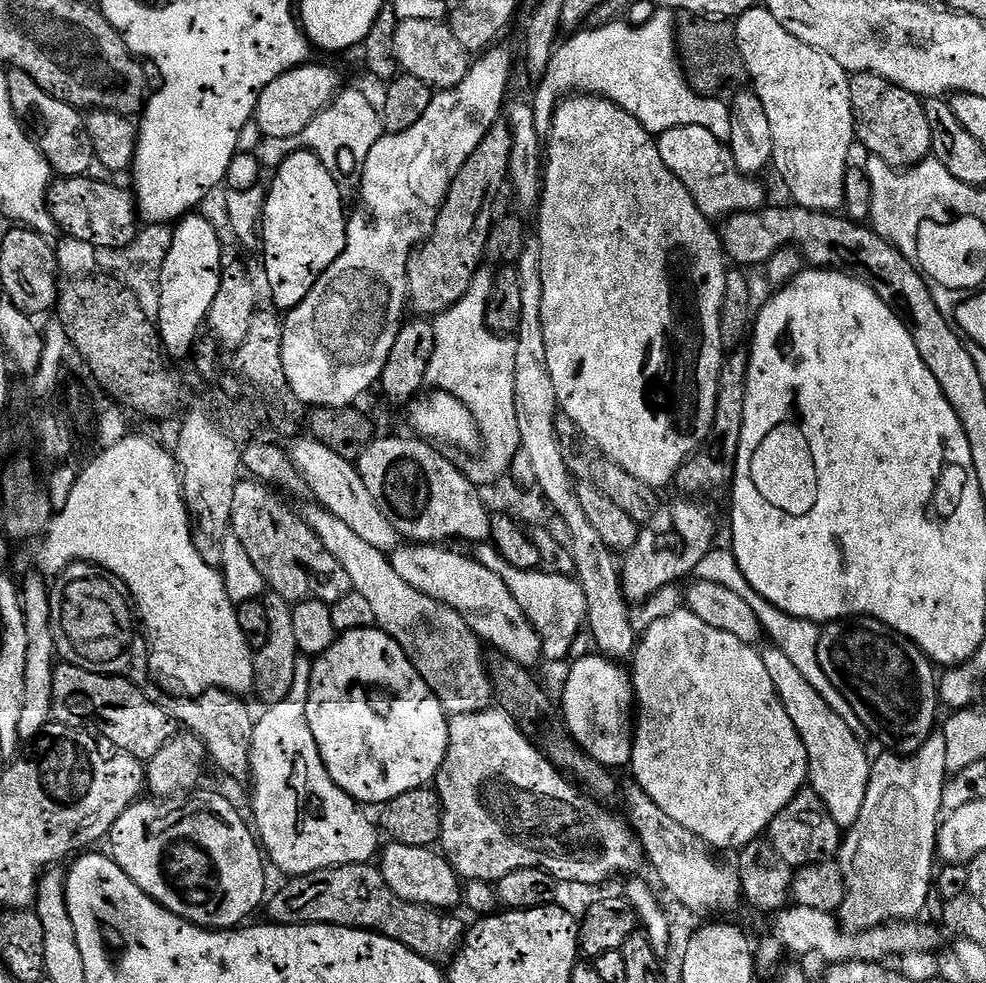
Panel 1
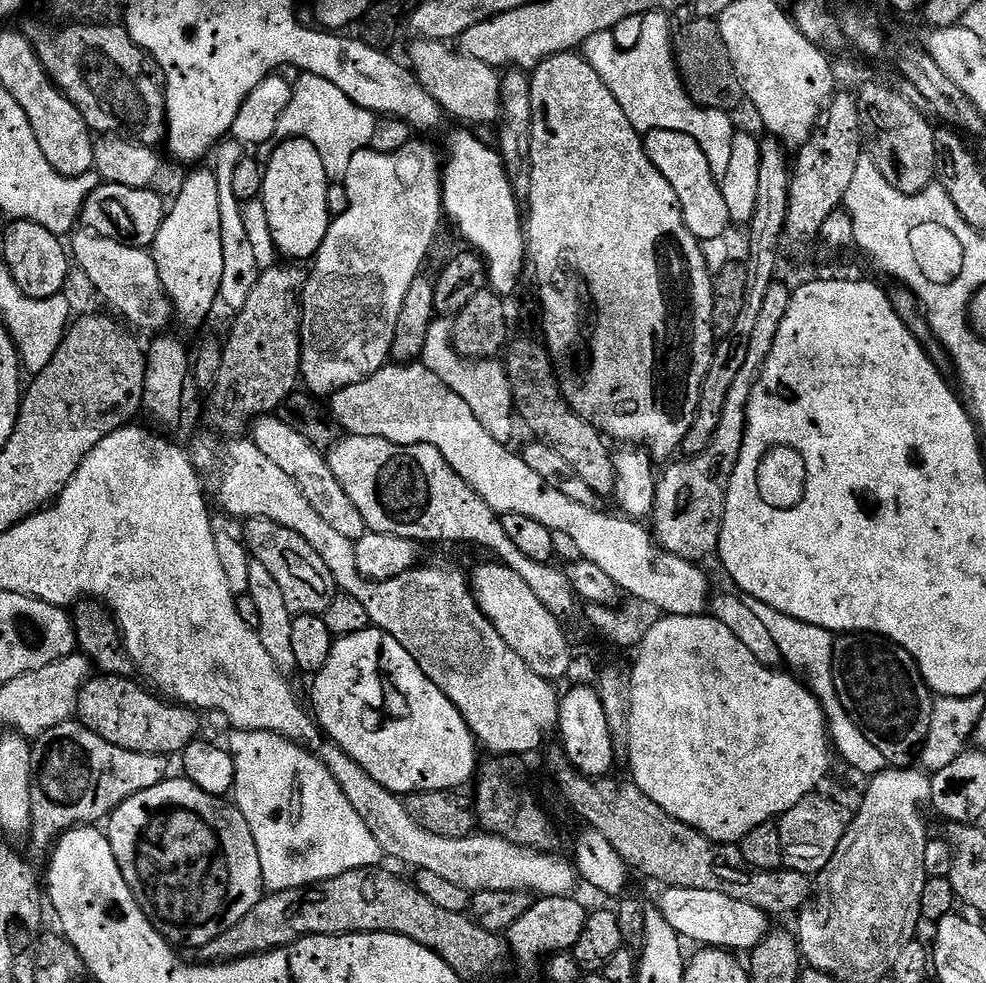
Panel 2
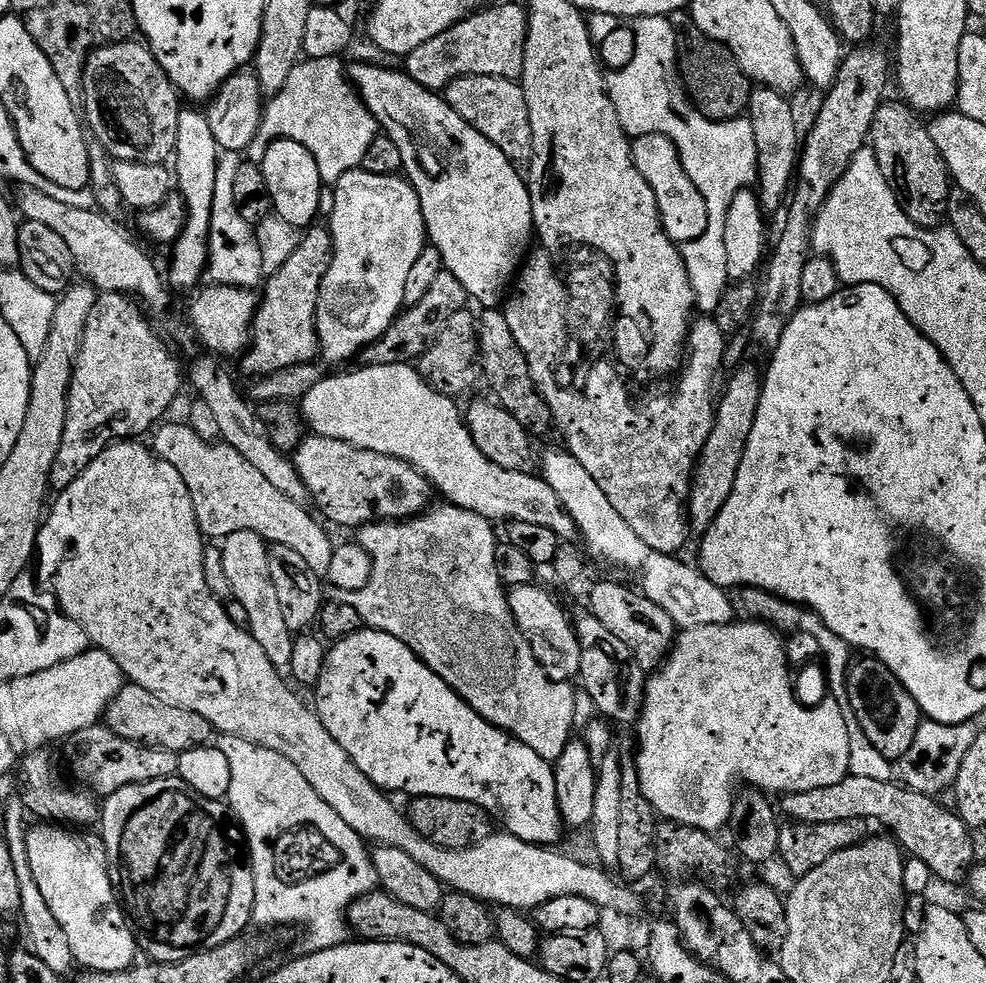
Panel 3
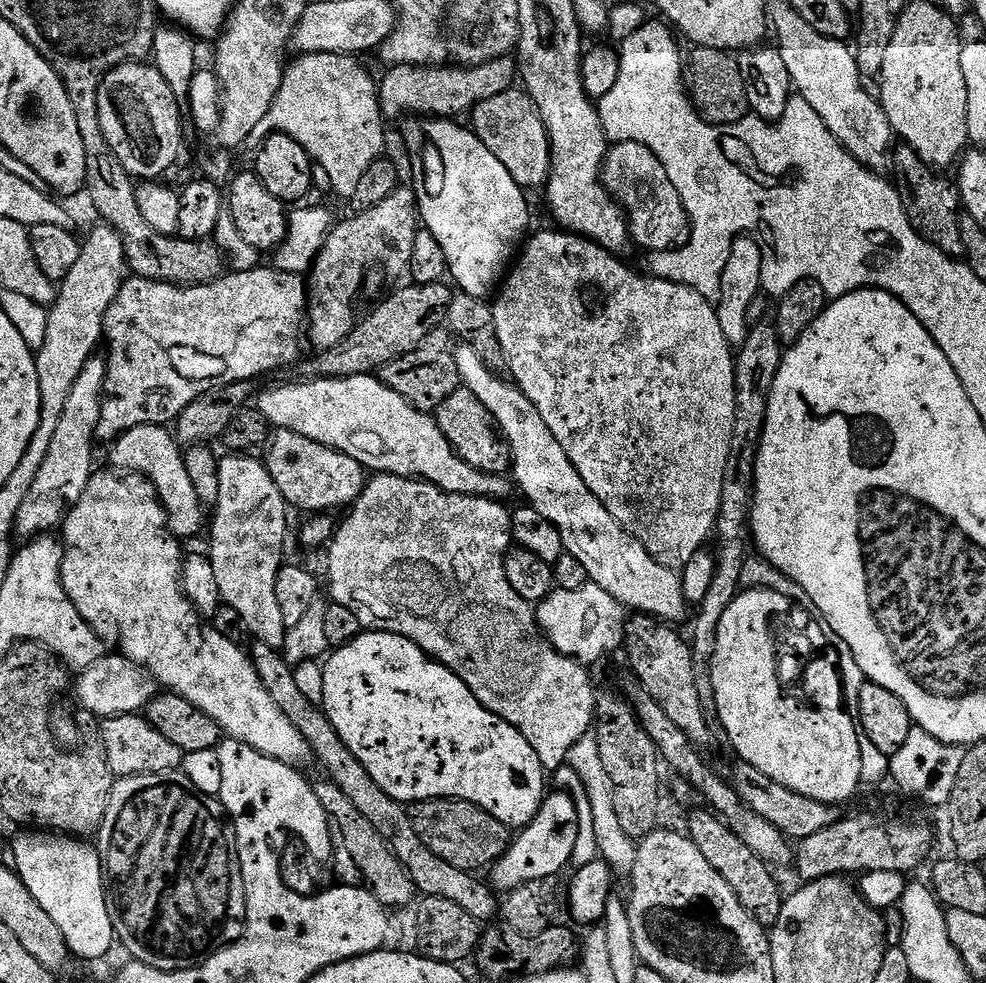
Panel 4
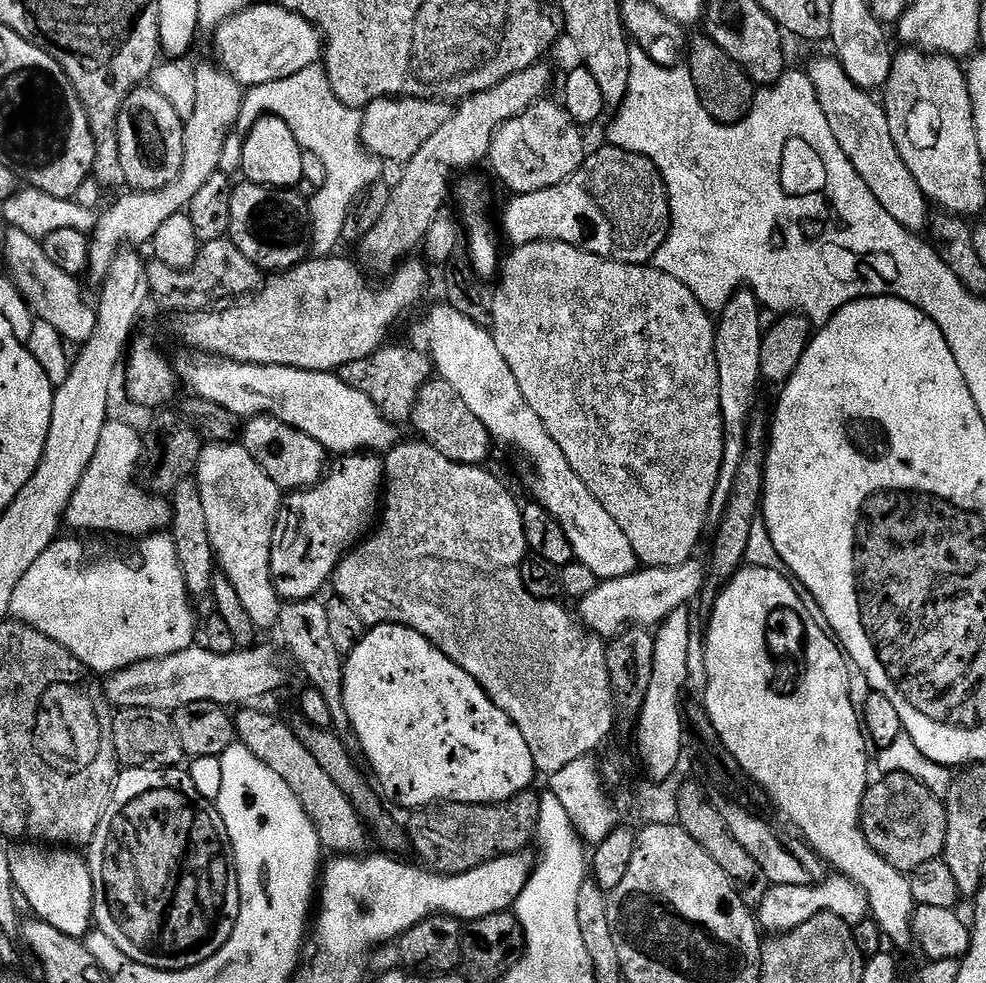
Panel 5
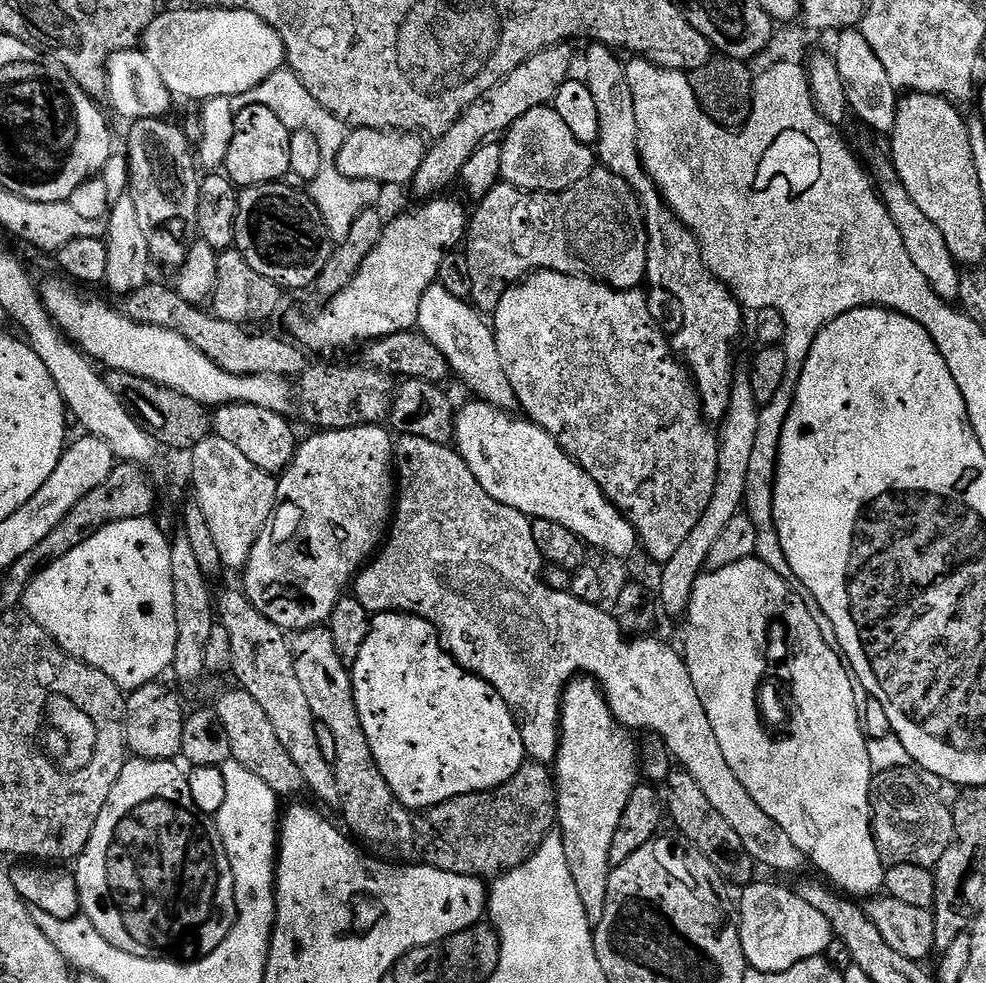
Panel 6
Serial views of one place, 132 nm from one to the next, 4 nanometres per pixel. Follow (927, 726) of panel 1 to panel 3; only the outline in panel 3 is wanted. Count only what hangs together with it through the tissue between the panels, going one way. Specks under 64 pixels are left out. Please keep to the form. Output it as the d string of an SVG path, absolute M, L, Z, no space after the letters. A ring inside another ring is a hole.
M860 654L848 666L847 686L849 706L858 718L858 724L865 731L866 738L874 744L875 749L891 762L899 762L914 746L914 734L918 734L918 726L922 713L918 702L898 682L898 678L883 662L871 654Z

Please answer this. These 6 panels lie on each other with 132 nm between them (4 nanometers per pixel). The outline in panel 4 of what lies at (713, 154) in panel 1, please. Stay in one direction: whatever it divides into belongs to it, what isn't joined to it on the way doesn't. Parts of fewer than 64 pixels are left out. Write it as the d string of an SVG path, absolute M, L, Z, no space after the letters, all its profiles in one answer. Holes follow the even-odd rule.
M638 142L613 143L604 159L602 179L612 199L624 209L633 245L645 248L645 253L670 252L681 248L692 237L692 226L682 206L674 182L666 174L662 162L646 146Z

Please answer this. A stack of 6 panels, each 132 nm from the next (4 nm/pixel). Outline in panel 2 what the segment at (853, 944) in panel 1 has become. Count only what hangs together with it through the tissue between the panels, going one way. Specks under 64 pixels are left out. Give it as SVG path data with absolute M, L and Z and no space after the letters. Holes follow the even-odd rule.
M664 888L661 893L659 912L666 918L666 922L670 922L677 936L685 941L693 940L696 946L748 954L770 931L768 913L746 902L738 902L738 898L726 898L726 894L717 894L714 890L689 888Z

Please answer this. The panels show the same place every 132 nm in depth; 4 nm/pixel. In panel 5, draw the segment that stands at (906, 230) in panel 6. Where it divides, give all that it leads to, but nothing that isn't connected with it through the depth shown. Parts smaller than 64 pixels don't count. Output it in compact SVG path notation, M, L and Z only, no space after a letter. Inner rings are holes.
M835 58L816 60L807 65L806 71L814 86L818 106L822 106L822 114L826 114L826 122L830 122L830 131L834 133L834 138L838 138L838 146L842 146L842 154L850 158L850 166L854 166L858 178L862 178L870 194L878 198L878 206L882 206L882 210L886 210L898 226L917 234L923 233L923 228L925 231L930 224L930 202L922 194L918 182L914 182L910 170L906 170L906 162L902 162L894 146L894 138L890 138L890 122L881 101L854 86Z

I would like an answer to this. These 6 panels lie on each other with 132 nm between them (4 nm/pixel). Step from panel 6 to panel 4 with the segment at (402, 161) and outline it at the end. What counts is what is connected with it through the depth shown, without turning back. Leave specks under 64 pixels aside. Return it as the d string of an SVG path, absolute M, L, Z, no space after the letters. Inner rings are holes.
M511 55L502 58L494 58L485 64L475 64L473 68L463 66L421 66L419 64L394 64L387 69L388 72L378 84L380 93L380 110L385 117L392 116L403 117L405 114L411 114L416 118L456 118L459 112L467 113L476 107L477 104L486 102L486 98L494 98L506 90L514 87L518 80L518 64Z

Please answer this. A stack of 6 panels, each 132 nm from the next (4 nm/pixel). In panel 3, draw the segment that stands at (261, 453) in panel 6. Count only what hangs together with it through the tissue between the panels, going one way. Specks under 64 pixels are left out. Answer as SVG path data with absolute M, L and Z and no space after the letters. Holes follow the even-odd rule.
M315 434L305 435L300 447L294 453L294 463L304 485L308 487L311 499L313 501L316 499L321 510L334 523L341 524L344 528L359 530L366 524L382 520L411 520L413 516L427 512L433 503L433 486L414 465L393 456L355 448L341 440Z

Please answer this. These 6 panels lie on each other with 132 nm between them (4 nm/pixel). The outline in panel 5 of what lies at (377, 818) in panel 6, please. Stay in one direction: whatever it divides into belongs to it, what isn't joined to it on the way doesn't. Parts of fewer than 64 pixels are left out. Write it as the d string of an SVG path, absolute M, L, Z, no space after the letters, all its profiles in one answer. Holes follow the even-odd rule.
M323 599L293 600L285 603L280 609L280 623L278 633L284 639L290 655L296 659L302 675L308 679L307 683L326 698L326 705L332 715L332 728L337 733L351 733L352 723L346 714L344 705L344 662L345 657L334 646L330 639L330 618L328 606Z

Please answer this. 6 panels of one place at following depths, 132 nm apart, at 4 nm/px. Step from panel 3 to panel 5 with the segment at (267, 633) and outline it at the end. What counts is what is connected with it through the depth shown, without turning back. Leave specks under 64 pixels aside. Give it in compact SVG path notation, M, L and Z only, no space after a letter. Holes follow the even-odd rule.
M240 442L205 443L200 449L194 479L202 494L202 507L206 510L206 526L210 530L210 542L213 552L216 553L219 571L226 578L230 578L242 607L246 609L246 614L250 614L250 622L254 622L257 630L275 629L280 623L282 601L272 581L270 554L276 533L276 520L282 507L282 490L274 482L270 482L266 470L262 470L262 466L258 466L254 458L250 458L250 454Z

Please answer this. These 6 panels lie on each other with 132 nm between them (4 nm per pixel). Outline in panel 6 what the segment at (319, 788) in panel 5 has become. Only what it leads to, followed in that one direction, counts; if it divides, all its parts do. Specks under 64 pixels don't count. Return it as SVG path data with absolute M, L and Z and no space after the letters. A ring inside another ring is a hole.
M236 686L233 689L233 692L222 693L220 701L214 704L222 726L226 726L226 738L230 738L232 759L237 760L243 768L249 768L258 778L262 778L262 782L266 782L266 786L270 786L270 790L274 790L277 797L285 798L284 796L292 796L295 792L304 792L306 787L302 774L293 759L286 754L285 747L278 742L265 711L243 688Z

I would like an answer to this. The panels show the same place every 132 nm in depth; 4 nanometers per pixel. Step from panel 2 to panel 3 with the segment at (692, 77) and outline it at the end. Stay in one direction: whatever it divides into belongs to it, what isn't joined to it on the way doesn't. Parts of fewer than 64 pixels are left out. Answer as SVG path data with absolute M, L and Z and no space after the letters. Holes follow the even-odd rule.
M687 11L676 13L671 17L671 22L676 31L676 67L680 70L680 78L684 91L688 93L688 99L707 120L734 120L743 117L754 85L742 70L742 66L738 66L734 54L730 54L730 50L722 42L702 34L702 30L698 30L698 26L692 23L692 17Z

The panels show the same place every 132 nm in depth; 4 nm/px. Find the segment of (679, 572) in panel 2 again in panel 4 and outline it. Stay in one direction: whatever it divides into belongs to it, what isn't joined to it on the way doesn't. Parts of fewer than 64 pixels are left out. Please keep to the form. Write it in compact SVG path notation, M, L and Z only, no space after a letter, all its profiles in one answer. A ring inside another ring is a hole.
M372 374L339 376L337 380L284 382L281 388L266 389L260 396L258 407L273 429L288 428L294 434L302 434L314 442L322 442L322 446L333 448L342 454L350 454L350 458L357 460L364 469L376 474L385 472L407 476L413 480L425 480L438 486L443 492L486 496L501 502L507 501L507 496L514 492L513 485L503 475L483 472L467 464L452 449L450 442L446 442L446 434L442 434L442 430L436 425L435 415L418 411L413 404L408 403L405 396L398 394L383 379Z

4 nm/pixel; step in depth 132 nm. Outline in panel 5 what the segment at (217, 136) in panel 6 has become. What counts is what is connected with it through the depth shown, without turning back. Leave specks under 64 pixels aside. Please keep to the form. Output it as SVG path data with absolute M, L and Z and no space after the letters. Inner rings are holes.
M314 63L306 70L298 70L298 74L290 74L290 78L282 78L278 82L266 82L249 87L244 92L244 101L240 107L240 117L236 120L236 127L226 138L226 146L222 146L222 158L220 166L227 176L235 177L240 172L242 166L242 146L244 136L263 116L277 116L290 126L294 133L294 138L298 138L301 148L305 152L315 154L317 158L326 166L326 182L322 182L320 188L315 189L308 200L308 217L312 219L312 250L311 255L316 258L327 258L337 251L342 244L342 226L346 222L346 210L350 210L350 202L366 190L366 186L381 183L380 176L386 168L385 161L372 155L364 143L360 140L362 134L361 113L355 108L346 106L334 94L328 75L324 72L319 63Z

